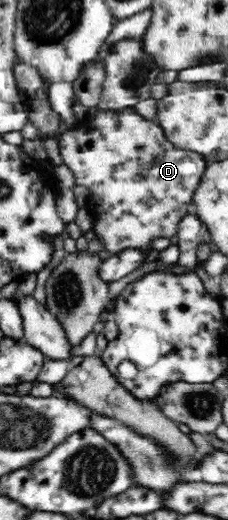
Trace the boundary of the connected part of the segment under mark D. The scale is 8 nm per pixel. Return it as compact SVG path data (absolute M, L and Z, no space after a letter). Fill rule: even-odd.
M135 107L120 111L99 110L79 122L73 130L66 130L57 140L64 164L72 170L76 184L89 188L91 229L94 238L100 240L103 249L110 255L132 248L152 257L151 246L155 240L170 239L177 234L178 225L189 214L193 191L201 180L207 162L200 154L177 148L167 140L157 120L145 119Z

